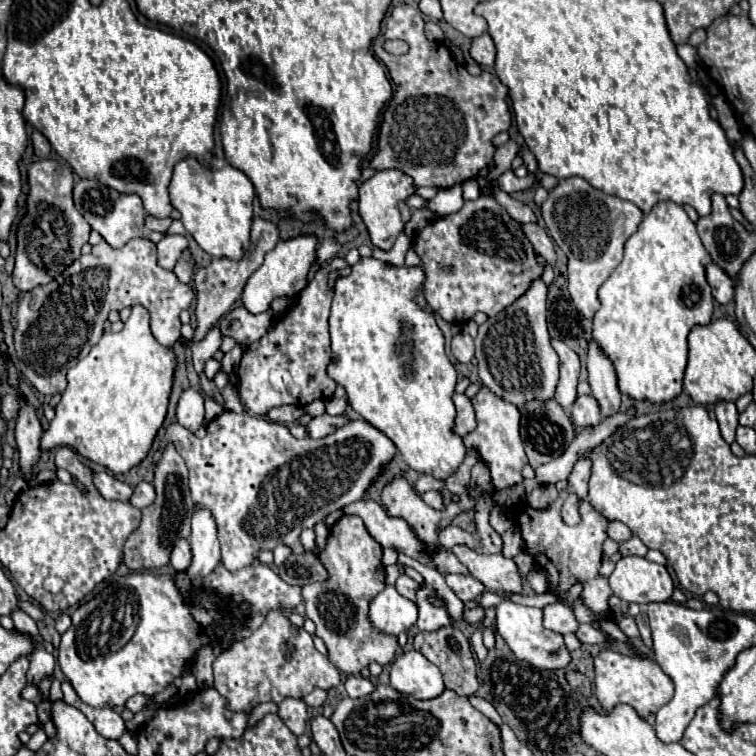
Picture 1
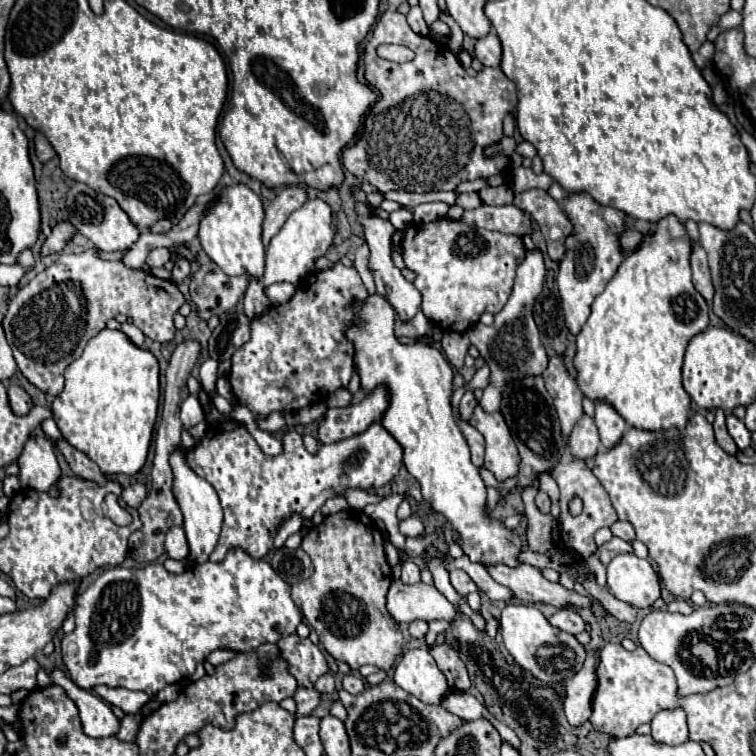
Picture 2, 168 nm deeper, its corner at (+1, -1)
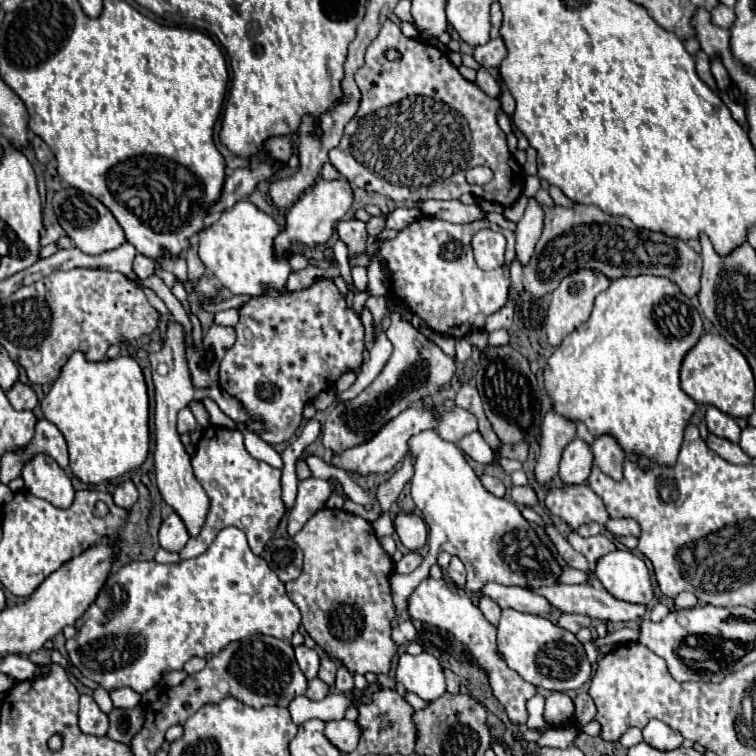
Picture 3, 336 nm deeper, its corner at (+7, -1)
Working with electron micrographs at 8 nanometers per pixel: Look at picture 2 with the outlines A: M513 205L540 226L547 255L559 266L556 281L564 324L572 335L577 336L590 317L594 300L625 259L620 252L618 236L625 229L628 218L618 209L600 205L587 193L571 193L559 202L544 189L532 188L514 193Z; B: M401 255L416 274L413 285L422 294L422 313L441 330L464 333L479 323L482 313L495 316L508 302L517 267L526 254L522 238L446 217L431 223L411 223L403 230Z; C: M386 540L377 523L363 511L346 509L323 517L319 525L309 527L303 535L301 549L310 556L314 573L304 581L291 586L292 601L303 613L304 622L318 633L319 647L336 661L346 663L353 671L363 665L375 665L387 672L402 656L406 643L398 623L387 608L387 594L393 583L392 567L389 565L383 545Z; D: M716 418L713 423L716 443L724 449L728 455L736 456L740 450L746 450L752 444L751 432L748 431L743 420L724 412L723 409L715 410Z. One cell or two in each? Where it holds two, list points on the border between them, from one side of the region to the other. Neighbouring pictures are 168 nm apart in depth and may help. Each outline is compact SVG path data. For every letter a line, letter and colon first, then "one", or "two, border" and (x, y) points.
A: two, border (561, 202), (560, 206), (572, 229), (565, 241), (566, 251), (563, 259), (557, 264)
B: one
C: one
D: two, border (727, 412), (724, 420), (727, 433), (741, 449)

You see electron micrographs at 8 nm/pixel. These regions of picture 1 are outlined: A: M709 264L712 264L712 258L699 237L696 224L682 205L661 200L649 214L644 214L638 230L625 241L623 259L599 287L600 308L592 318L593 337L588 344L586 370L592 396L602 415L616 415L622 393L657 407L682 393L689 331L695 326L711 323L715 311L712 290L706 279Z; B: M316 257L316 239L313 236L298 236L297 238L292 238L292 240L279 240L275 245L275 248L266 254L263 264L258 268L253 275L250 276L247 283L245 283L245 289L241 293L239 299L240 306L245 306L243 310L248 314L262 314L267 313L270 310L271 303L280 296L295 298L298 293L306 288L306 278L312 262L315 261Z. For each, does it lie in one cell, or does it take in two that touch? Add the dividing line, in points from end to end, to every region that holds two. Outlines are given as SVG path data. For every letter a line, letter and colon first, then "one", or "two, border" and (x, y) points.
A: two, border (592, 339), (612, 363), (616, 374), (617, 387), (622, 392)
B: one

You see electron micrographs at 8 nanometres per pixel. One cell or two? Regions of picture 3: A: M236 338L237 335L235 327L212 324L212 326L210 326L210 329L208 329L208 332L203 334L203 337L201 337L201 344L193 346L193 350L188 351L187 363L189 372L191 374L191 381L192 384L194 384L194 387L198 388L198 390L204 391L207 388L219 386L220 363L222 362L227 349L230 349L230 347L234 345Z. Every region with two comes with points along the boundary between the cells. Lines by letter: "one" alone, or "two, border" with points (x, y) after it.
A: one

